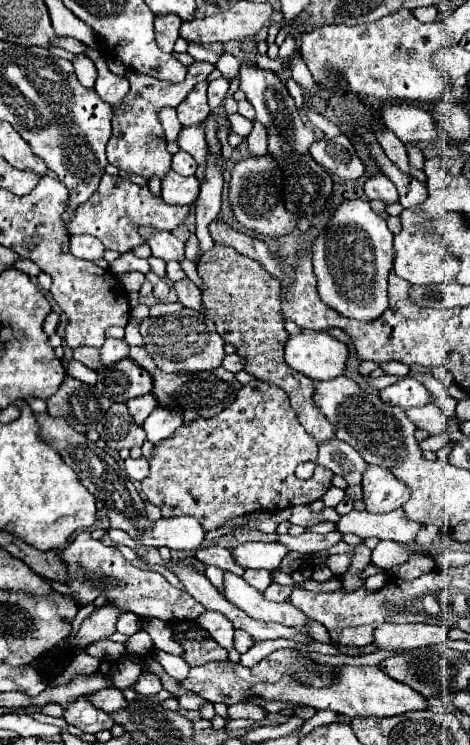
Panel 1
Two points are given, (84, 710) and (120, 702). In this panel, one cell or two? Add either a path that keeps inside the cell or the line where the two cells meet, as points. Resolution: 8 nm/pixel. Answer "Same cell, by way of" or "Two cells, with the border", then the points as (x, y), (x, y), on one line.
Two cells, with the border (87, 696), (87, 698), (90, 700), (90, 703), (92, 703), (94, 707), (102, 709), (102, 711), (106, 711), (106, 713), (109, 714)

